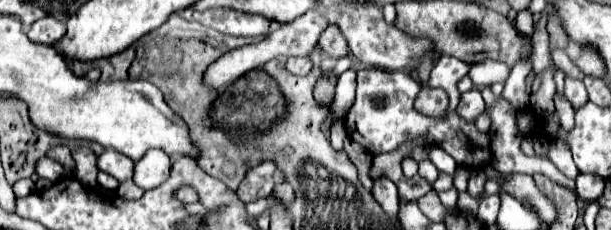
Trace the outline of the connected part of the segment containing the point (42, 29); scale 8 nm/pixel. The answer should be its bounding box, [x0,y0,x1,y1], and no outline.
[27,17,65,45]

